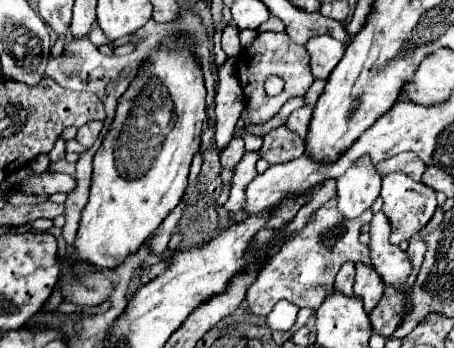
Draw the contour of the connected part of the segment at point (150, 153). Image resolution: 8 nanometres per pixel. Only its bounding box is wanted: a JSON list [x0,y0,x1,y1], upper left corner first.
[73,39,207,271]

